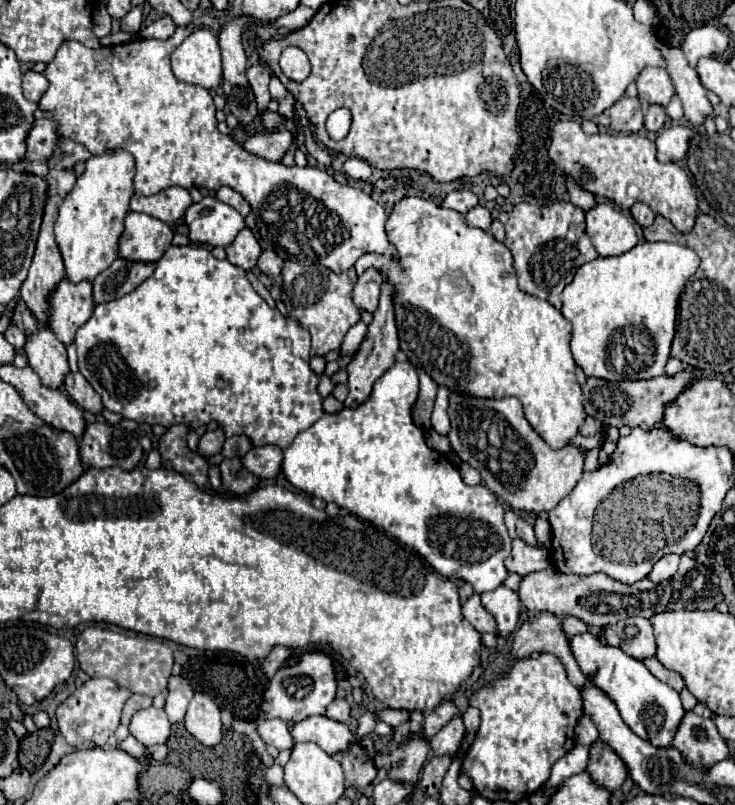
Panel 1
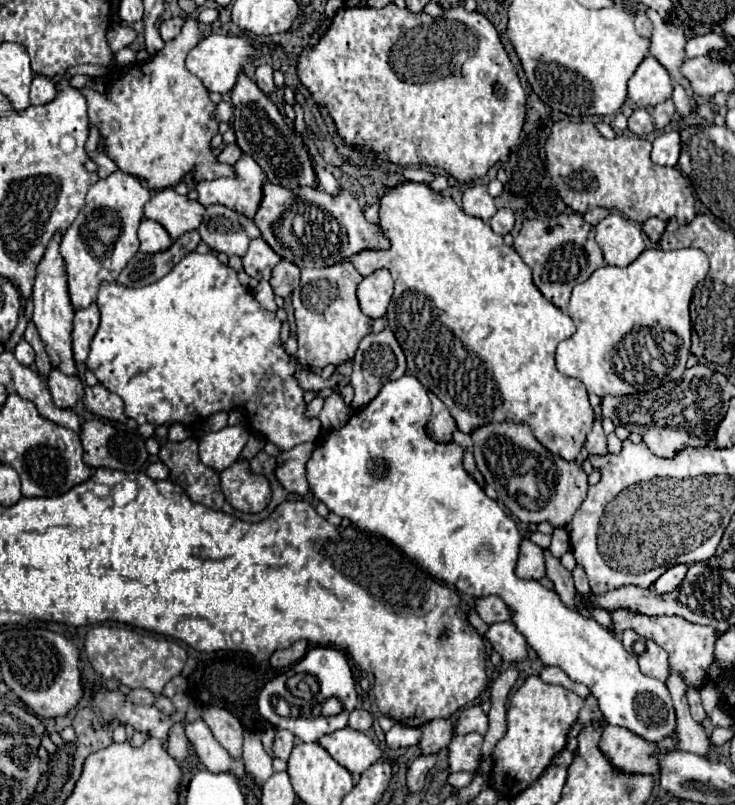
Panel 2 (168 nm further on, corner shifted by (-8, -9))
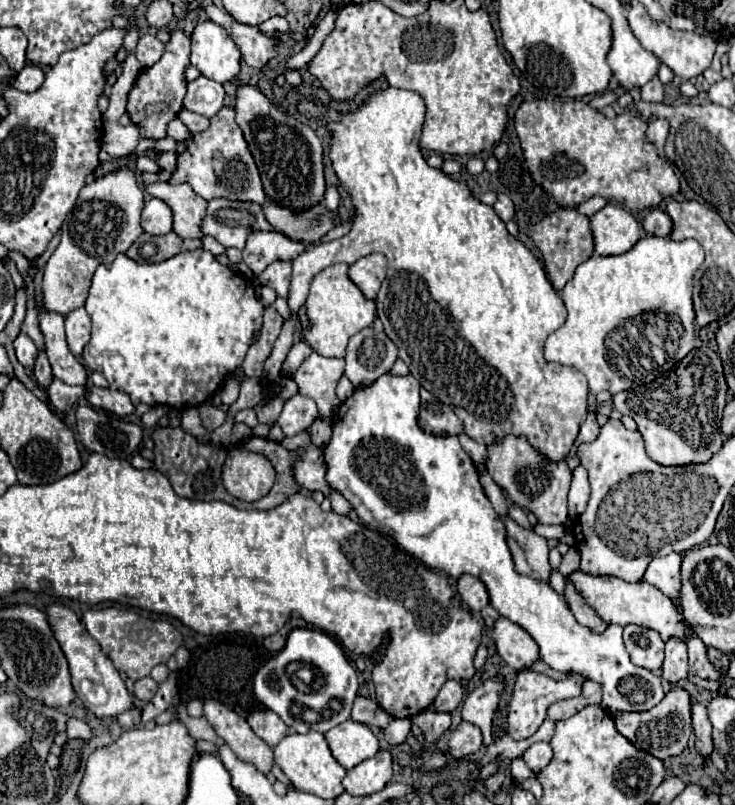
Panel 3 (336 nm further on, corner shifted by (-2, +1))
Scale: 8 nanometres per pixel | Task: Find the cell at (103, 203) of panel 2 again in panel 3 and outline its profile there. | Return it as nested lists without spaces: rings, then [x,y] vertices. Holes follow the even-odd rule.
[[[126,166],[114,168],[112,172],[96,178],[94,182],[90,182],[90,184],[86,184],[82,188],[82,192],[80,192],[80,196],[76,200],[76,208],[74,208],[76,212],[72,210],[64,218],[60,244],[58,244],[58,248],[54,250],[54,254],[50,256],[50,260],[46,262],[46,266],[42,270],[42,276],[44,276],[42,278],[42,296],[44,296],[46,310],[52,310],[52,312],[58,312],[58,314],[66,316],[66,314],[70,314],[70,310],[76,310],[78,306],[84,306],[90,284],[92,284],[94,270],[100,264],[110,268],[114,258],[118,254],[126,252],[132,246],[132,242],[142,234],[142,228],[140,228],[140,212],[142,212],[142,208],[144,208],[144,192],[142,192],[142,188],[138,184],[136,174]],[[84,234],[92,236],[92,244],[84,240]]]

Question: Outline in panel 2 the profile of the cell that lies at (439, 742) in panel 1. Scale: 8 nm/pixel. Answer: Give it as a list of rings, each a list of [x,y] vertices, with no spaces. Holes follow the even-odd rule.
[[[472,732],[464,736],[454,736],[448,746],[448,764],[450,772],[474,772],[480,764],[480,750],[482,750],[482,736]]]

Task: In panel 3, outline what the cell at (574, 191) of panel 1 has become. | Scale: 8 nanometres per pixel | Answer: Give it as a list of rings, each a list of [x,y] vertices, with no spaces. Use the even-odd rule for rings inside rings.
[[[594,196],[594,198],[590,198],[588,202],[584,202],[584,204],[580,204],[578,206],[578,212],[580,214],[586,214],[586,216],[594,216],[598,210],[602,210],[606,206],[606,200],[602,198],[602,196]]]

